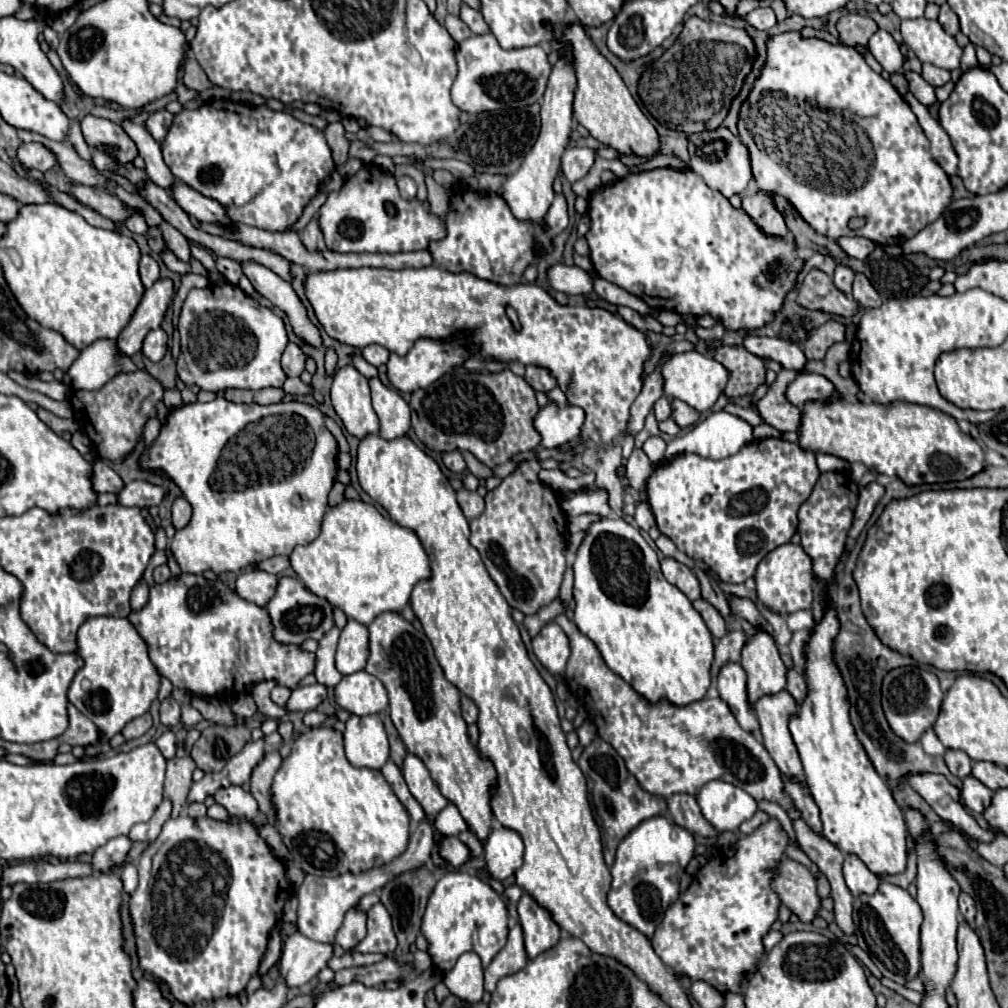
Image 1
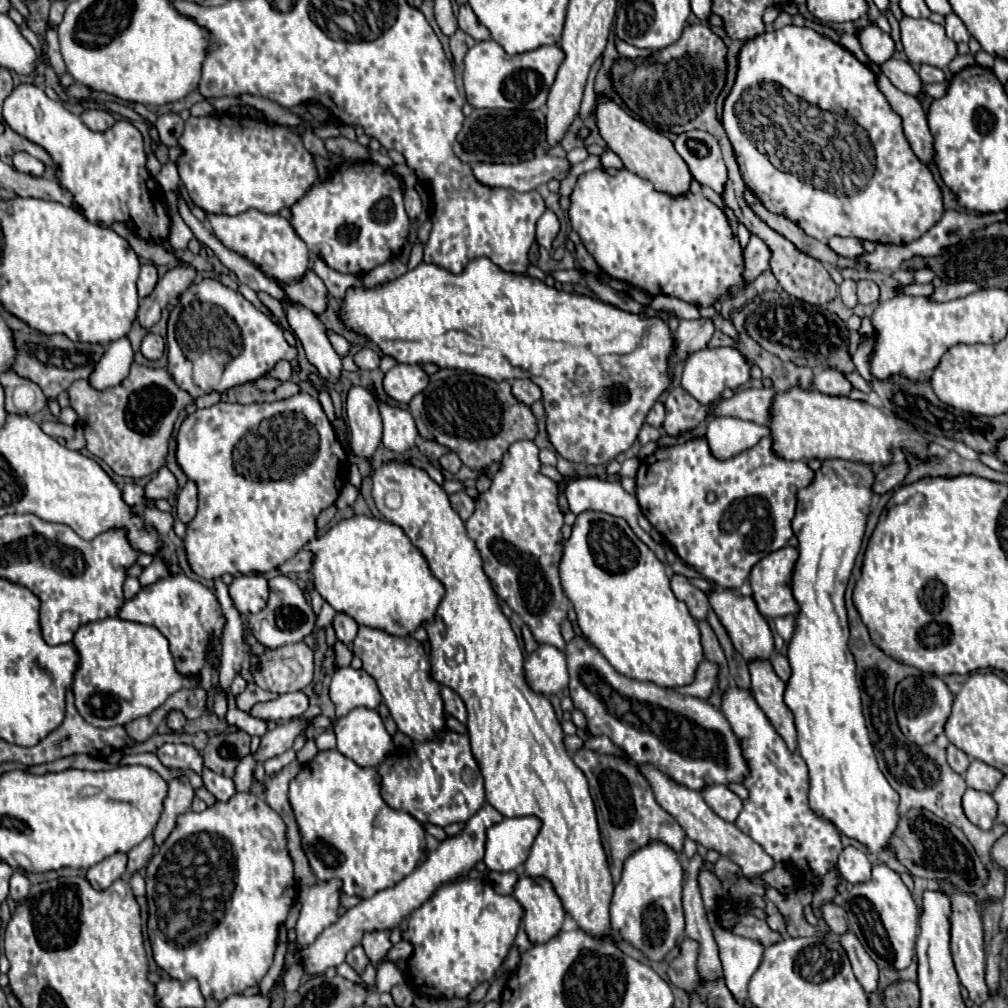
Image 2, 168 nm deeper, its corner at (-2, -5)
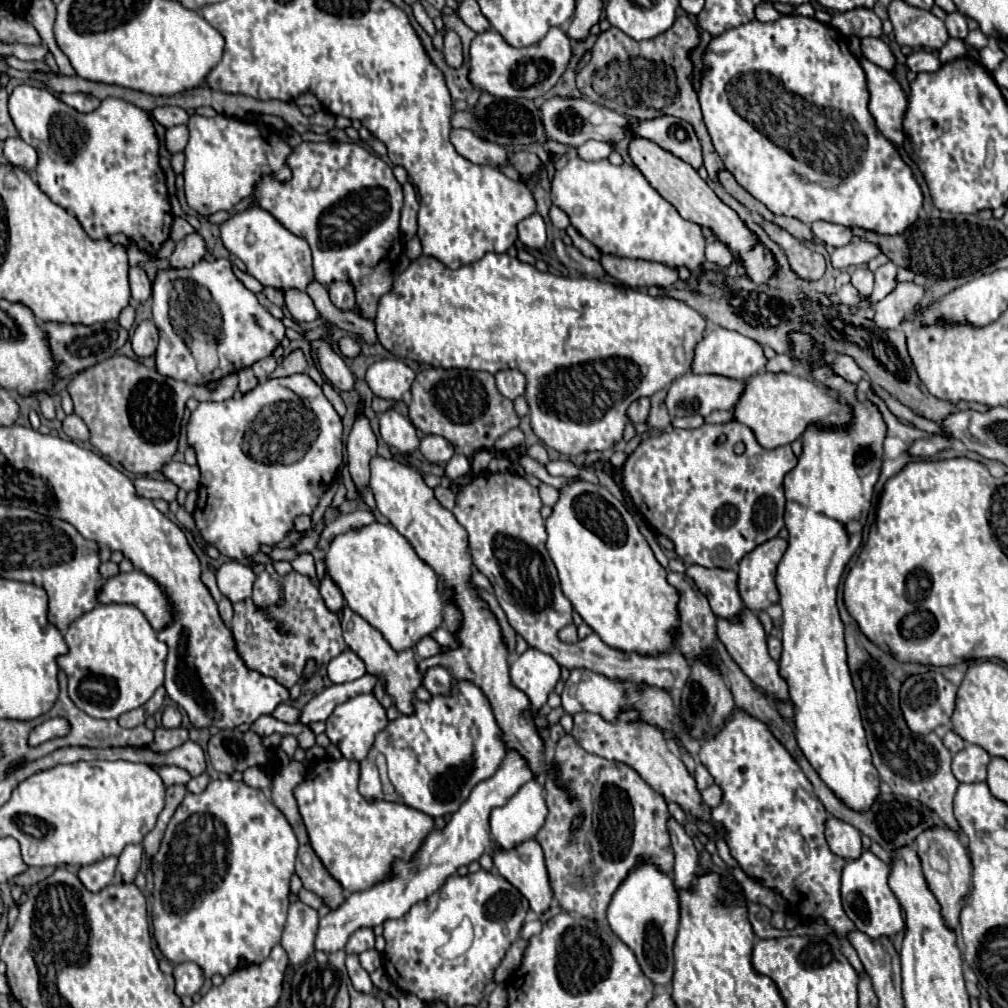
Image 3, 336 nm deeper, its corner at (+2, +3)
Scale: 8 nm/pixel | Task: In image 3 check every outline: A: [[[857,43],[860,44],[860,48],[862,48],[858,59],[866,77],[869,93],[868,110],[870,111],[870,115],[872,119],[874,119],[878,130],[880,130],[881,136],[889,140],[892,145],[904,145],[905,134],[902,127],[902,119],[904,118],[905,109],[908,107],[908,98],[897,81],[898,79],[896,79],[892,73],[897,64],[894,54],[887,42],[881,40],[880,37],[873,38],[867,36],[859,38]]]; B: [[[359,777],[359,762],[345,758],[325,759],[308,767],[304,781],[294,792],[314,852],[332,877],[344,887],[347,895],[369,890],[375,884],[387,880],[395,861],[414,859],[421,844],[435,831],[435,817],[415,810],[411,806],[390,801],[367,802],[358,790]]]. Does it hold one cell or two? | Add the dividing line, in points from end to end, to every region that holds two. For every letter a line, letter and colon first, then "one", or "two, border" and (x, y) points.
A: two, border (860, 56), (864, 56), (891, 72)
B: one

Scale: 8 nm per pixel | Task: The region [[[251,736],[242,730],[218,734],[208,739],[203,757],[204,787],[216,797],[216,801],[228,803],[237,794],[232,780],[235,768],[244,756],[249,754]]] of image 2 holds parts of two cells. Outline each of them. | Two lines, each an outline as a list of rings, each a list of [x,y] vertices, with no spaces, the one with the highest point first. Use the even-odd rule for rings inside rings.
[[[242,730],[212,736],[201,752],[203,767],[221,776],[235,776],[238,762],[249,754],[250,737]]]
[[[203,767],[201,778],[204,781],[204,787],[216,797],[216,801],[228,803],[232,796],[237,794],[232,777],[221,776]]]

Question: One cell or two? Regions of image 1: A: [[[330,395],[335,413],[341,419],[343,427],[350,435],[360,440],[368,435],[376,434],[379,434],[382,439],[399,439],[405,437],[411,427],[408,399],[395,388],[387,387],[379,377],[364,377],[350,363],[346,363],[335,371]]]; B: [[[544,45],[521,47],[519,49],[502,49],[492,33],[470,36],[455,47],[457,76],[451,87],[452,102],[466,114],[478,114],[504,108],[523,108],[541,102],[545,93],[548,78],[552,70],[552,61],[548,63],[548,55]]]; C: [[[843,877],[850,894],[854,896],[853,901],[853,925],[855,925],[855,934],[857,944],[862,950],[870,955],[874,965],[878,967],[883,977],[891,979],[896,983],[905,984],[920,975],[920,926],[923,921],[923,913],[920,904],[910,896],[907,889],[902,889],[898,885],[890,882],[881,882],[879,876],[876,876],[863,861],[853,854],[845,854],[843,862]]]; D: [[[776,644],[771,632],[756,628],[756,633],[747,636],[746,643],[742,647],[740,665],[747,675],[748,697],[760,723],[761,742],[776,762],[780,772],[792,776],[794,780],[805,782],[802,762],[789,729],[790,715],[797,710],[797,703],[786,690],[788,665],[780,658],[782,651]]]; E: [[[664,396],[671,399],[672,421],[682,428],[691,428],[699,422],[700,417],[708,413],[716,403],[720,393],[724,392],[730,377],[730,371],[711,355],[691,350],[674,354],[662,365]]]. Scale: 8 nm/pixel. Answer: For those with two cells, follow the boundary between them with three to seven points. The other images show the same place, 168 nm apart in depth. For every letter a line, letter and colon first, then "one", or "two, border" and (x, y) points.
A: two, border (368, 378), (370, 401), (378, 419), (379, 433)
B: one
C: two, border (880, 881), (874, 892), (870, 894), (861, 893), (854, 896)
D: two, border (785, 689), (782, 688), (776, 693), (762, 694), (753, 704)
E: two, border (671, 399), (679, 398), (687, 402), (702, 415)

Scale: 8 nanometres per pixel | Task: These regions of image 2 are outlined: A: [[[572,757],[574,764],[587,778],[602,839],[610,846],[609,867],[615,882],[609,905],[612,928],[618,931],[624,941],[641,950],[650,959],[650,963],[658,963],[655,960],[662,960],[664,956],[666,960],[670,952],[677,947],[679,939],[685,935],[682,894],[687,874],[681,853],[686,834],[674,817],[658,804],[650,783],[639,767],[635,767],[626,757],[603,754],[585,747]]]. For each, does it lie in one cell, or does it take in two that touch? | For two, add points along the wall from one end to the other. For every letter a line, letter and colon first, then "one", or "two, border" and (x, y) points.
A: two, border (680, 853), (663, 841), (649, 840), (638, 847), (623, 862), (620, 877), (616, 883)

